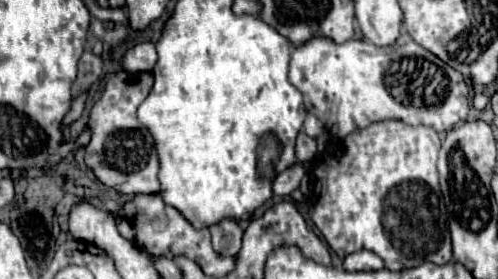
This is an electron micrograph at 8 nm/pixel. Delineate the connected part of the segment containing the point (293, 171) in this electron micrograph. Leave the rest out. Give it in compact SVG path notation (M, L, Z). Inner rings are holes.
M302 163L290 165L288 169L284 169L282 173L276 175L276 179L272 181L272 191L276 195L282 195L282 197L284 195L290 195L294 189L300 187L300 181L302 181L304 173L306 173L306 169L304 169Z

